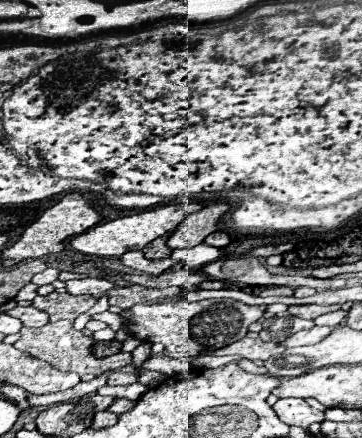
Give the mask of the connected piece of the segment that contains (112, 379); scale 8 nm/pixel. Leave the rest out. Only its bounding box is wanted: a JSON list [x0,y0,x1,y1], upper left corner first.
[108,372,138,386]

